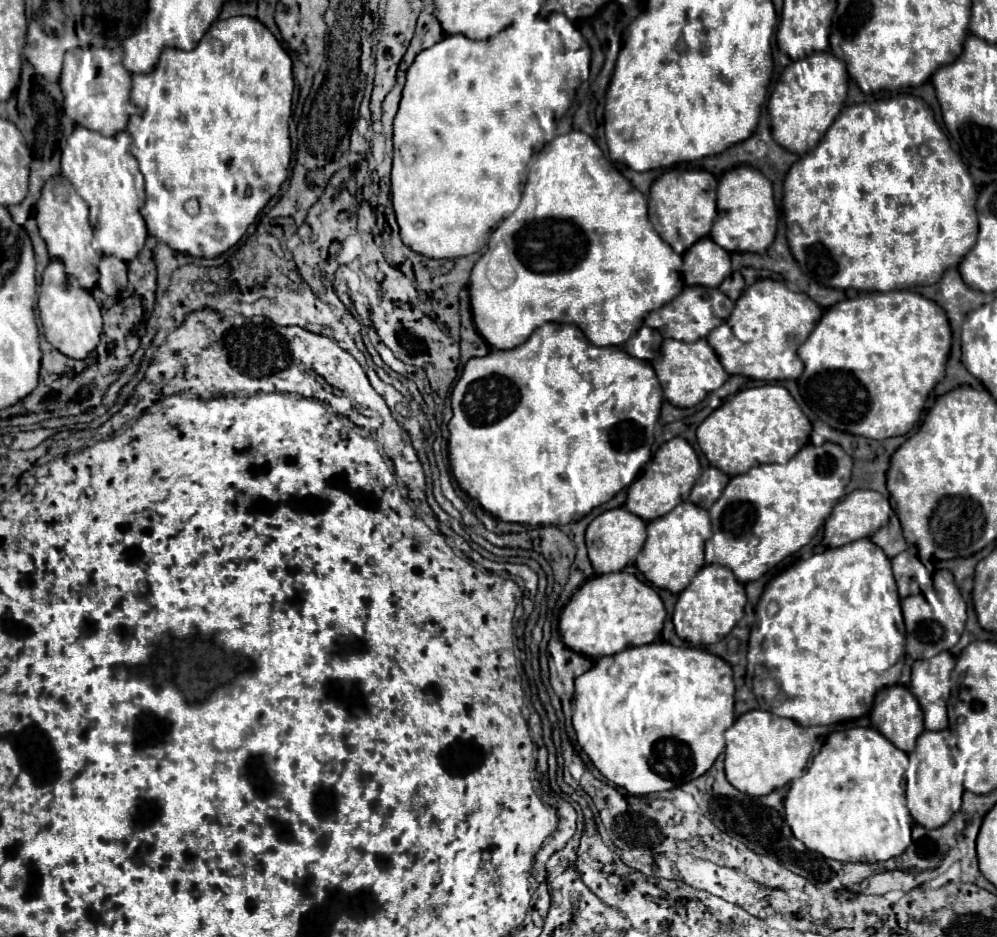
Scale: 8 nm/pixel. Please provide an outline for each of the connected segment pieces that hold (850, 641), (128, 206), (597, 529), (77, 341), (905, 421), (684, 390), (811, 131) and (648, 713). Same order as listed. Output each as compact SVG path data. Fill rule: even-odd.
M860 538L860 540L854 540L840 548L828 548L822 554L814 554L783 570L766 586L756 606L756 618L757 622L749 637L748 660L752 666L752 690L754 690L756 700L760 702L762 710L768 710L776 716L792 718L804 728L818 726L818 724L834 724L834 722L852 720L852 718L860 718L860 716L868 714L873 706L876 692L882 686L892 686L900 680L905 654L904 620L902 620L900 598L898 598L898 590L896 590L896 580L892 576L891 560L884 554L884 550L880 546L876 546L870 538Z
M76 126L67 139L66 148L62 149L60 162L62 176L88 204L88 222L98 248L102 254L116 256L124 262L130 262L138 256L148 236L146 222L140 214L146 200L144 174L140 172L140 164L132 154L132 146L134 144L128 130L114 136L104 136L100 132Z
M612 508L602 512L592 520L592 524L586 530L586 546L588 546L588 558L594 566L596 574L610 574L620 572L628 564L634 564L636 554L646 542L646 522L640 520L640 516L628 512L626 508Z
M52 260L42 274L42 284L38 288L38 312L46 340L68 358L82 360L98 346L102 334L100 306L74 276L64 272L64 264L60 260Z
M910 290L862 292L856 298L842 300L828 308L808 340L798 348L798 356L804 362L798 386L804 402L834 430L874 440L904 436L918 422L926 396L932 392L936 382L944 378L950 342L952 332L946 312L934 300Z
M666 338L662 342L660 354L652 362L652 366L656 370L660 386L664 390L664 398L670 404L680 406L680 408L692 408L694 404L702 402L710 392L718 390L728 378L728 374L722 368L716 352L710 348L710 344L706 340L680 342L680 340Z
M818 52L790 64L776 82L768 100L774 140L786 150L796 154L804 154L816 148L822 134L828 130L828 126L842 110L846 90L848 90L846 66L830 52Z
M652 642L652 644L644 644L644 646L632 646L632 648L626 648L612 656L600 658L588 672L584 672L582 676L576 678L572 726L576 732L578 744L582 746L582 750L588 754L588 758L600 770L600 774L604 778L608 778L610 782L614 782L620 788L626 788L626 792L634 794L634 796L664 792L664 790L672 790L676 786L682 786L686 782L696 780L698 776L702 776L706 770L710 770L714 760L724 752L724 732L740 718L740 716L736 718L734 714L734 693L732 666L726 660L722 660L720 656L716 656L704 648L696 648L696 646L680 646L678 648L678 646L672 646L670 642Z

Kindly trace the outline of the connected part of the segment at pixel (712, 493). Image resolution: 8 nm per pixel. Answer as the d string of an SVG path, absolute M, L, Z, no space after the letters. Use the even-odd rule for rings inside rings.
M706 468L702 472L702 476L698 478L698 482L694 484L692 492L690 492L690 502L694 502L696 506L708 510L722 494L724 486L728 484L730 476L726 476L724 472L720 472L718 468Z

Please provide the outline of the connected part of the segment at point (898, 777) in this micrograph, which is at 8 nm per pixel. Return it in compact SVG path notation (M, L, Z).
M874 728L832 732L822 750L812 758L810 768L792 782L784 798L786 822L808 850L832 860L872 864L898 856L912 843L912 826L918 824L908 810L910 802L920 802L920 784L916 782L918 764L920 752L900 752Z

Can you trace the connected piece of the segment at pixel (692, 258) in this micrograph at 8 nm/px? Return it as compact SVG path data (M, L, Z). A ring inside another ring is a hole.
M700 238L688 252L682 254L684 268L682 276L688 286L708 286L718 288L720 282L732 272L730 254L720 248L712 238Z

